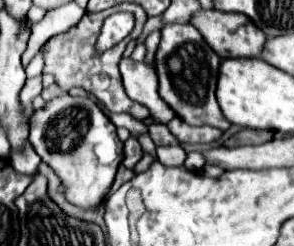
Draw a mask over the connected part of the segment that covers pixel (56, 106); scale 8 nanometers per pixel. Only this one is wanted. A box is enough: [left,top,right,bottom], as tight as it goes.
[29,94,123,210]

